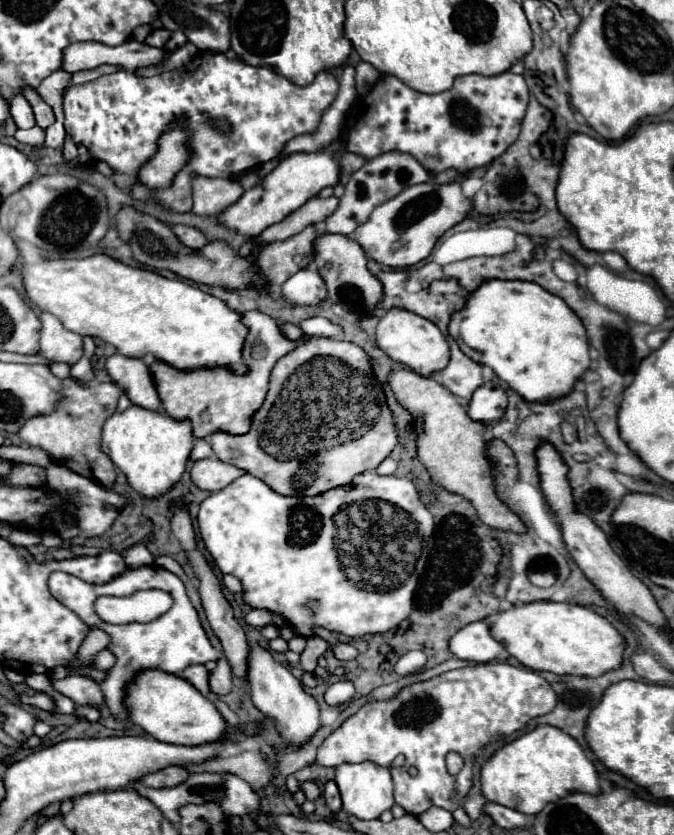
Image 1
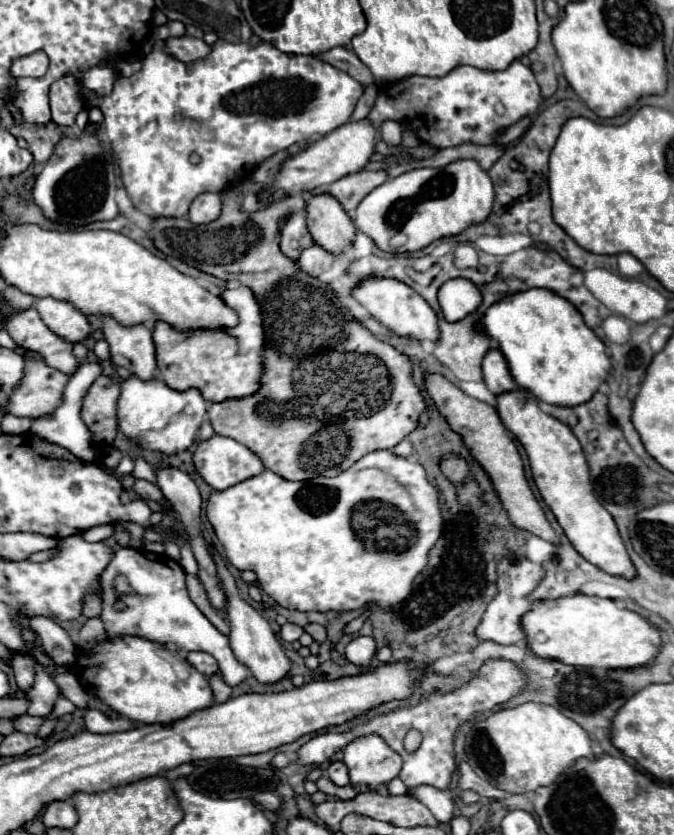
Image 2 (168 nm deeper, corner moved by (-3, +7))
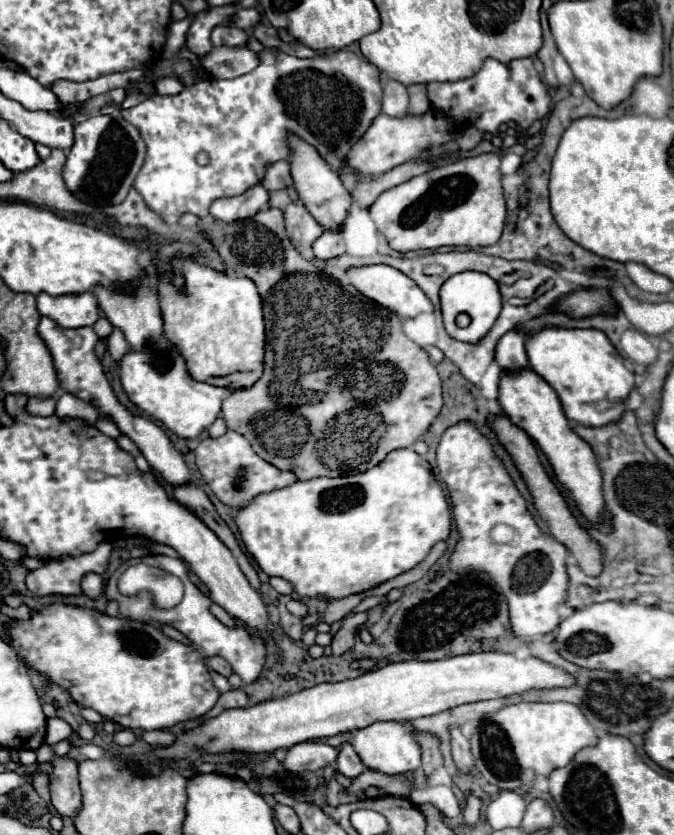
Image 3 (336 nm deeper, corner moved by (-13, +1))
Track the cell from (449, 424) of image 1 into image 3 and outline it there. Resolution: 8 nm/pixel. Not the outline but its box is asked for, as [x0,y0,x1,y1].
[488,416,602,576]

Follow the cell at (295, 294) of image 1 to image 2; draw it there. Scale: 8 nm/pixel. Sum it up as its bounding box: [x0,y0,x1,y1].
[296,244,334,276]

